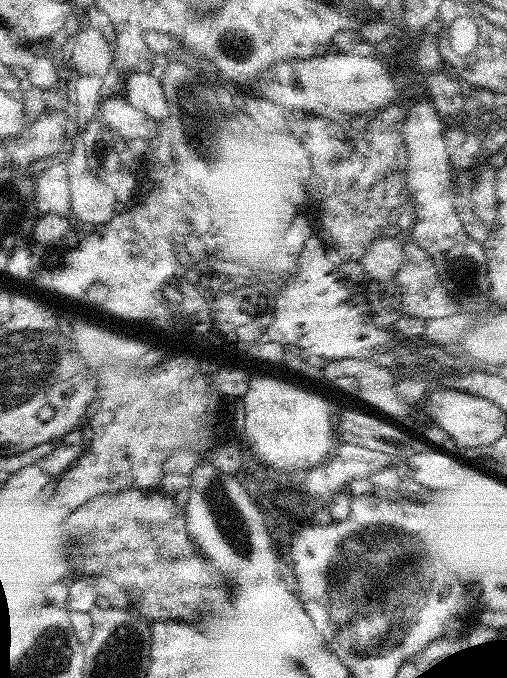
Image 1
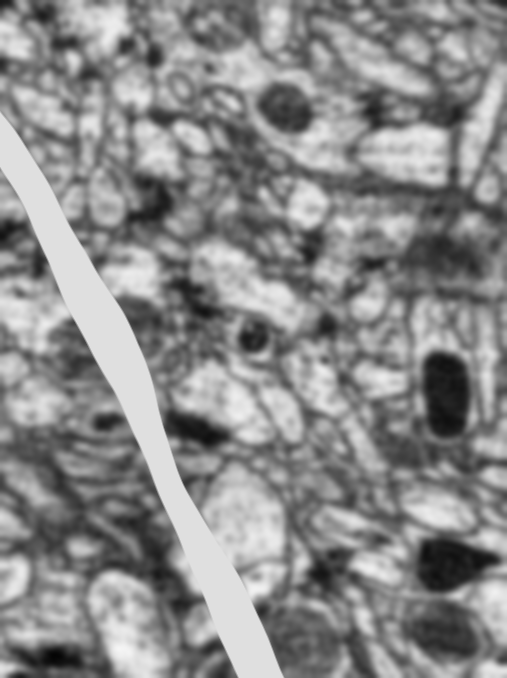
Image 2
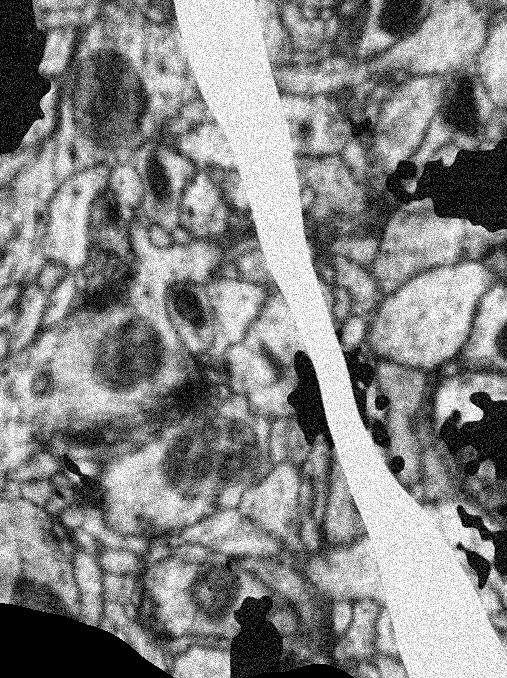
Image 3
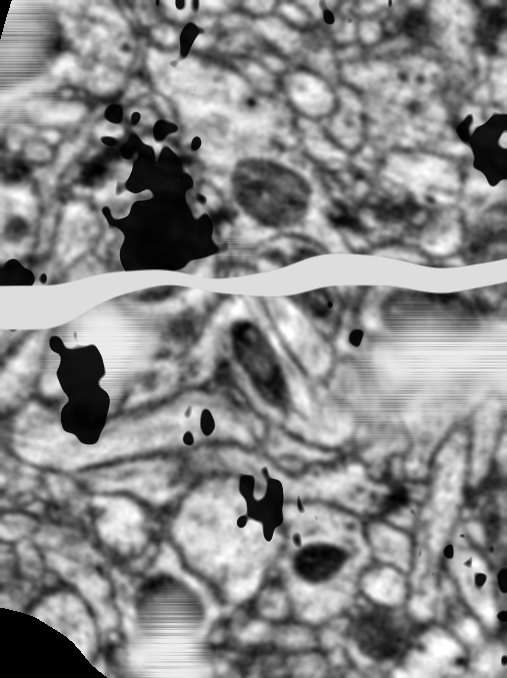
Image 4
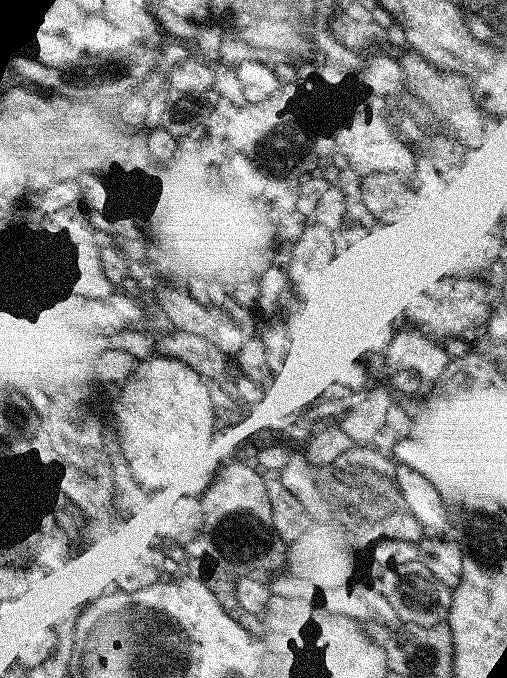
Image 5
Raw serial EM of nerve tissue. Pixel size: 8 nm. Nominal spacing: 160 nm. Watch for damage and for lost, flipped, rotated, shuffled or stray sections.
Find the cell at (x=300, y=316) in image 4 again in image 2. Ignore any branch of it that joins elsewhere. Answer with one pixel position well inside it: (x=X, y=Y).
(x=283, y=405)

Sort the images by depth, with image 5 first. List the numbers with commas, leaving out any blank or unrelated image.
5, 1, 2, 3, 4

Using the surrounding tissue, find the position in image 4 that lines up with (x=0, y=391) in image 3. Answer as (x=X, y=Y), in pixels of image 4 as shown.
(x=256, y=102)

